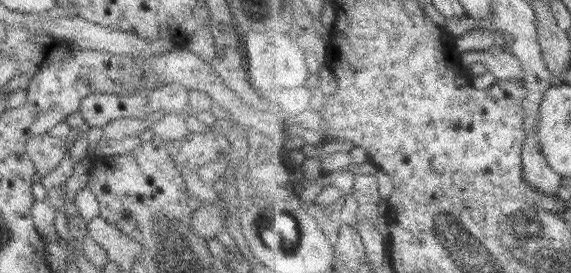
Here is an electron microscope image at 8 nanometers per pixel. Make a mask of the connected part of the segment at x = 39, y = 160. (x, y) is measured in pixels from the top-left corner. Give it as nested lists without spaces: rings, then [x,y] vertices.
[[[43,133],[30,137],[24,149],[34,166],[35,173],[42,177],[52,171],[63,159],[67,145],[64,147],[61,138]]]

